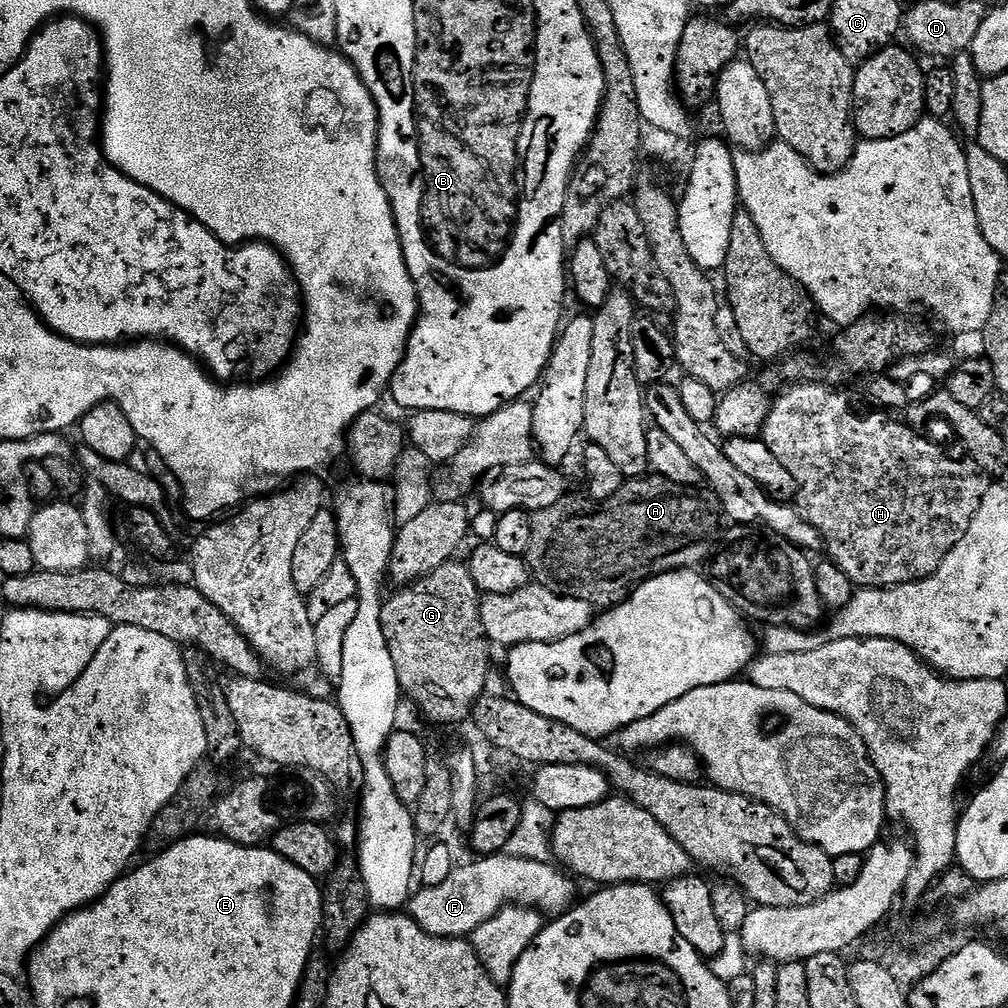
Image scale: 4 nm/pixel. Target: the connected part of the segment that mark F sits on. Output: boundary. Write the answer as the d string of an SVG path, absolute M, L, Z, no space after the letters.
M501 854L472 858L469 864L463 864L452 869L450 878L446 878L442 886L421 887L411 897L410 915L426 934L468 938L478 926L490 922L494 914L509 906L535 908L555 918L564 915L578 900L577 881L552 862Z

